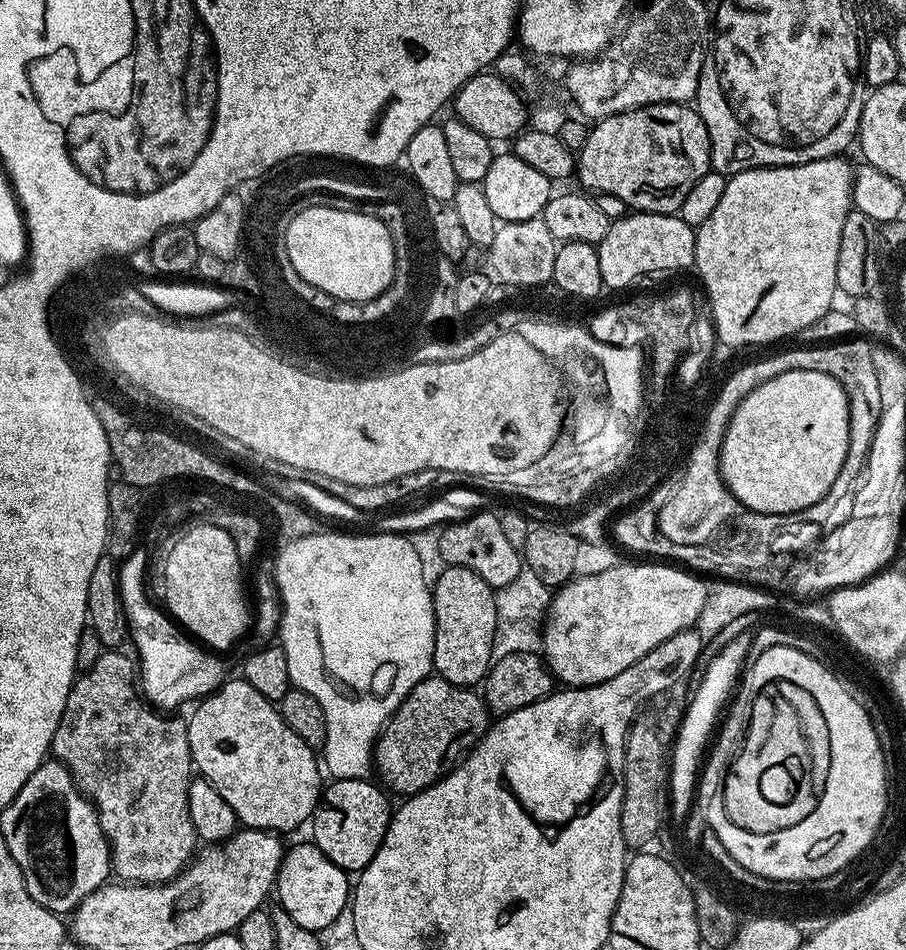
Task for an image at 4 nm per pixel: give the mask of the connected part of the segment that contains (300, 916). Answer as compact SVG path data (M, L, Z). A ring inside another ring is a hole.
M305 842L305 844L296 844L287 849L284 854L284 861L280 864L280 873L276 876L274 885L274 896L280 899L279 907L283 912L293 920L298 922L298 926L302 926L312 933L319 933L319 928L328 927L350 902L350 876L344 869L334 866L334 862L330 862L330 858L326 858L326 854L322 854L322 850L318 850L315 844Z

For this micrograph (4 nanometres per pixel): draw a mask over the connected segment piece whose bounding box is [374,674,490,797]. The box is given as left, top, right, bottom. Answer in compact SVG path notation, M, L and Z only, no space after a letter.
M429 674L410 694L404 697L404 701L396 707L396 713L384 726L374 753L374 768L380 776L396 792L404 792L405 797L420 792L423 788L428 788L436 780L439 780L446 771L444 759L448 756L448 751L455 746L459 740L464 740L467 736L479 738L488 731L490 727L490 713L483 695L472 688L459 688L450 682L446 682L442 677Z

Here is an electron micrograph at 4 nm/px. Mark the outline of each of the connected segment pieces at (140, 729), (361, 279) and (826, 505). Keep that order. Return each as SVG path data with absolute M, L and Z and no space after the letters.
M120 650L101 651L98 660L77 675L70 694L66 698L64 713L58 722L58 730L52 739L50 752L61 764L65 764L68 767L69 772L72 773L73 778L79 784L81 792L96 805L96 812L100 815L100 825L104 831L104 836L108 840L108 846L112 850L112 867L115 875L120 875L117 877L124 882L158 884L163 883L165 880L171 880L173 876L176 876L185 867L189 858L198 848L196 828L188 817L188 781L194 772L192 755L190 754L190 746L188 745L188 725L183 719L171 720L168 717L171 715L161 714L145 703L141 693L138 691L137 665L134 663L131 655L129 655L130 657L123 656L122 653L123 651Z
M304 206L286 230L285 246L294 270L310 286L324 291L336 301L365 302L383 297L389 291L398 267L388 225L383 219L360 211L341 206Z
M842 340L831 344L816 344L813 346L799 346L800 348L788 348L773 358L773 369L787 370L789 368L804 368L810 364L810 370L818 370L820 373L833 377L846 390L851 410L850 422L850 446L847 448L846 460L842 470L834 480L827 494L814 506L808 507L802 513L802 519L814 526L826 523L834 517L836 510L844 499L855 491L859 480L863 477L868 461L870 446L876 433L878 422L881 420L880 393L878 378L875 377L871 343L862 340Z

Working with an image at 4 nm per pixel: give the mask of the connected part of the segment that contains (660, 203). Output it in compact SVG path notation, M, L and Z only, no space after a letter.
M687 103L647 104L606 116L591 125L586 146L578 150L578 177L592 194L613 195L638 212L657 212L663 216L679 213L686 194L694 182L710 171L714 164L714 145L708 140L708 131L699 111Z

